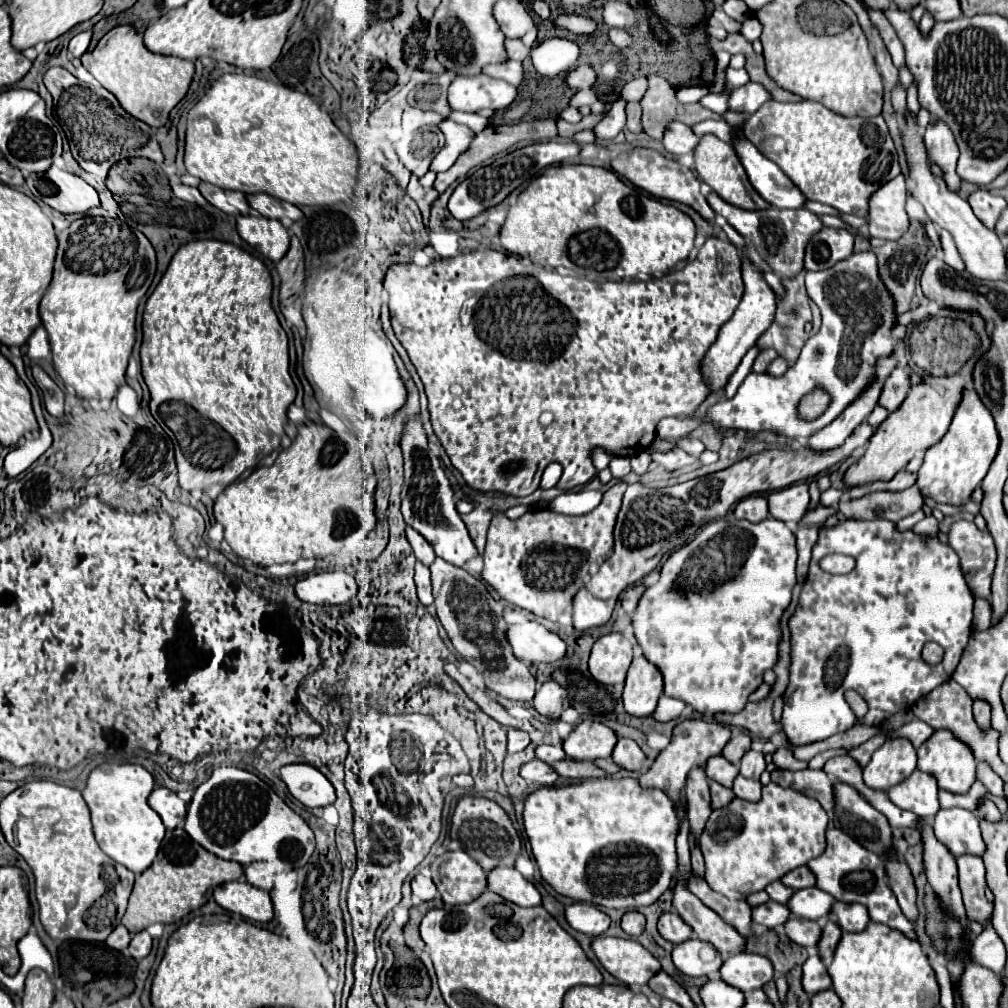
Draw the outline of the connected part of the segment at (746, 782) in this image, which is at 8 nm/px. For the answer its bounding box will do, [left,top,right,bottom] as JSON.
[732,776,762,802]

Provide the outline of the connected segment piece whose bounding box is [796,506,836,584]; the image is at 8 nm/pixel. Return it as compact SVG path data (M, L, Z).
M818 506L816 510L808 512L796 530L796 546L798 546L798 566L796 566L796 574L798 574L798 582L802 584L806 574L808 574L808 564L810 564L810 554L812 548L818 540L818 532L820 532L820 522L824 522L828 516L834 515L836 508Z

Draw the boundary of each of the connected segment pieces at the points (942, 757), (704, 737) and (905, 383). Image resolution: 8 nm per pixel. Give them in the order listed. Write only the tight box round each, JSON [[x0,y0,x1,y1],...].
[[918,730,976,794],[640,720,732,820],[878,368,910,412]]

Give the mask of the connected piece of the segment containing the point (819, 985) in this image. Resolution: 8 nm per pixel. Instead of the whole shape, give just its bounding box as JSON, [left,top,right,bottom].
[802,954,832,994]

